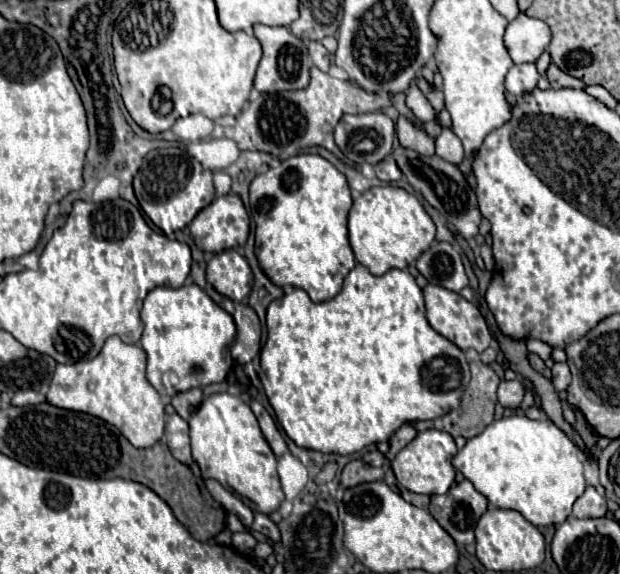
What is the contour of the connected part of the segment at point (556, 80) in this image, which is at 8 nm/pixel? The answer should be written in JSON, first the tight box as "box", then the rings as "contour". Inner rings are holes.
{"box":[546,62,584,90],"contour":[[[554,62],[548,66],[546,76],[548,76],[548,80],[550,80],[552,88],[578,88],[578,90],[580,90],[580,88],[584,88],[584,82],[582,82],[582,80],[576,80],[574,76],[564,74],[560,68],[556,68],[556,64],[554,64]]]}

